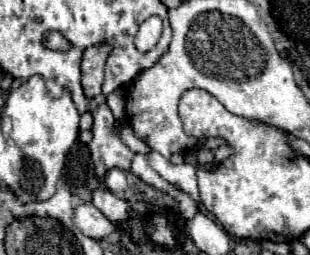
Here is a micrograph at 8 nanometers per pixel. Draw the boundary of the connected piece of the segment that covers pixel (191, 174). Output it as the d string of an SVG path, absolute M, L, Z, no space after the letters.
M146 153L146 159L154 171L158 171L166 181L174 183L178 189L188 193L196 203L200 203L198 187L196 187L196 167L182 163L172 165L168 159L164 159L160 153Z

